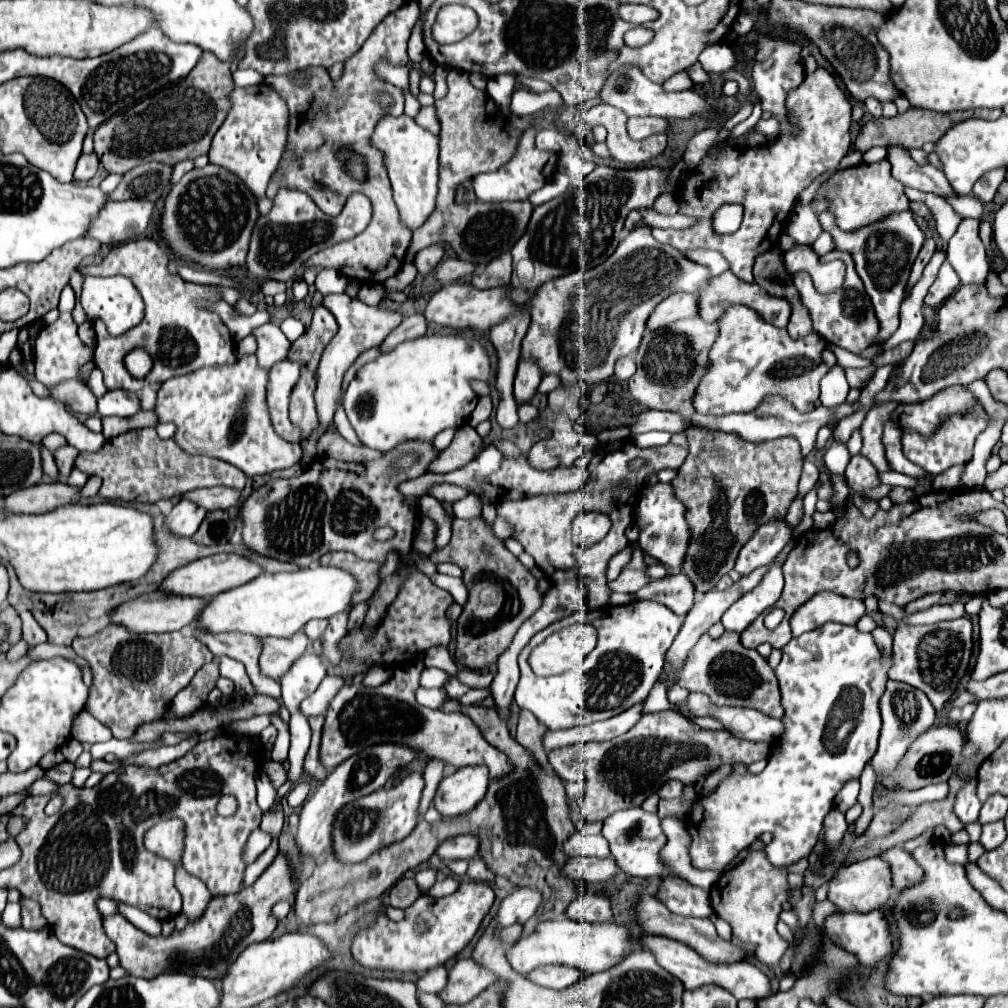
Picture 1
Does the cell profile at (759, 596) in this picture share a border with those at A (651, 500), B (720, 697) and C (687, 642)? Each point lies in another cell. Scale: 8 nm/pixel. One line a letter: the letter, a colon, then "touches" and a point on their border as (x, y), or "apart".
A: apart
B: touches (732, 631)
C: touches (744, 593)

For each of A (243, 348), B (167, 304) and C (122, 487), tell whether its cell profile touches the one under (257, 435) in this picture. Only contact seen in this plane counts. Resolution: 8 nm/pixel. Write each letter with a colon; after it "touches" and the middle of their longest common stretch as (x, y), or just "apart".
A: touches (245, 355)
B: touches (188, 373)
C: touches (211, 457)

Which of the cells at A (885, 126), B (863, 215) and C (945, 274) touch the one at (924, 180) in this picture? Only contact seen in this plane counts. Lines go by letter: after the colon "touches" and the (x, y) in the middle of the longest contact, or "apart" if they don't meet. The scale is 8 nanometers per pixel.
A: touches (898, 146)
B: touches (892, 175)
C: apart

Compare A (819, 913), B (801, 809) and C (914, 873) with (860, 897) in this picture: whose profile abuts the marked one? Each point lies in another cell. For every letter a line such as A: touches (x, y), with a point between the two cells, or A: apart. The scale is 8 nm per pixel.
A: touches (833, 904)
B: apart
C: touches (889, 870)

